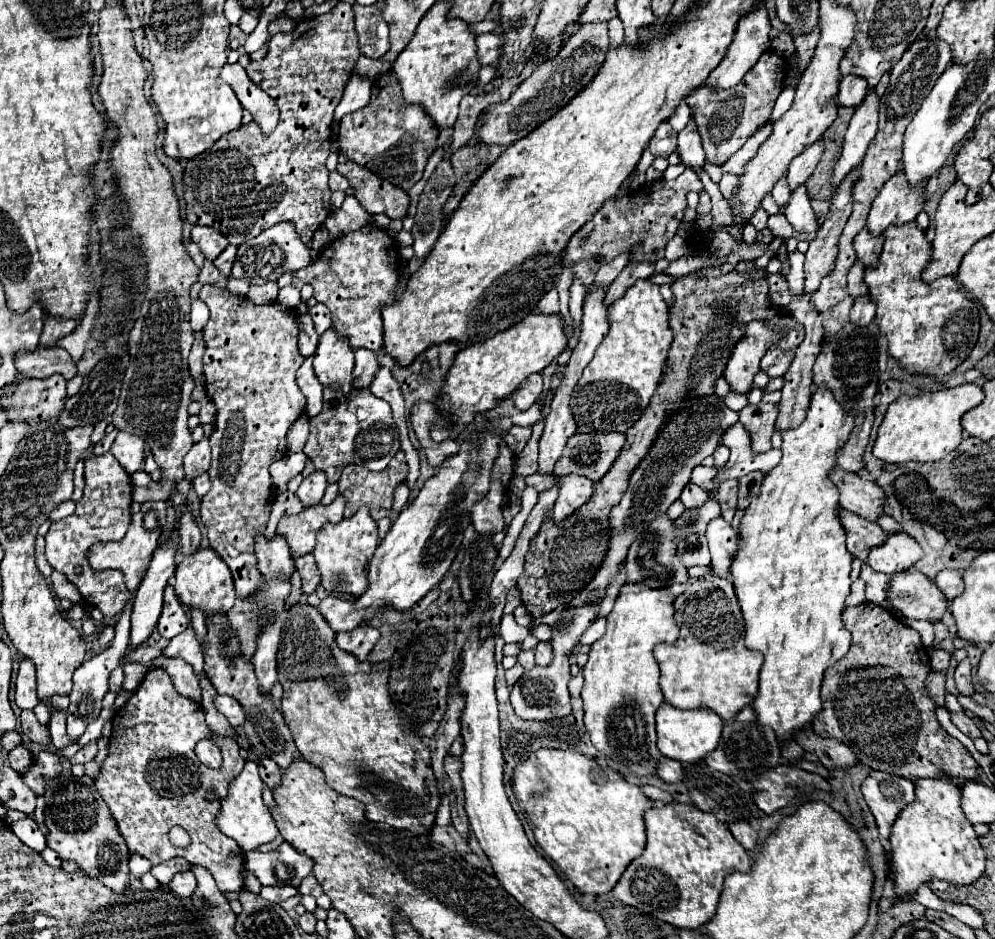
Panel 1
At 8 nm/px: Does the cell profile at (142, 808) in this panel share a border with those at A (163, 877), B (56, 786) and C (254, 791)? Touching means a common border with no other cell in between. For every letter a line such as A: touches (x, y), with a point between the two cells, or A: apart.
A: touches (174, 857)
B: touches (111, 815)
C: touches (224, 833)

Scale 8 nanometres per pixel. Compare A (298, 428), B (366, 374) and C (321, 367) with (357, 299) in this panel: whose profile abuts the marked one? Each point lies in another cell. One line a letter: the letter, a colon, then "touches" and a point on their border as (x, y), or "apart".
A: apart
B: touches (366, 349)
C: touches (343, 336)

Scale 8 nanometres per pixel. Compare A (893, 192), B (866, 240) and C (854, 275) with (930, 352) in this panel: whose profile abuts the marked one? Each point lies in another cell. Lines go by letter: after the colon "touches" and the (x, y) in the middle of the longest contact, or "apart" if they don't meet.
A: touches (898, 225)
B: touches (880, 252)
C: touches (864, 281)

